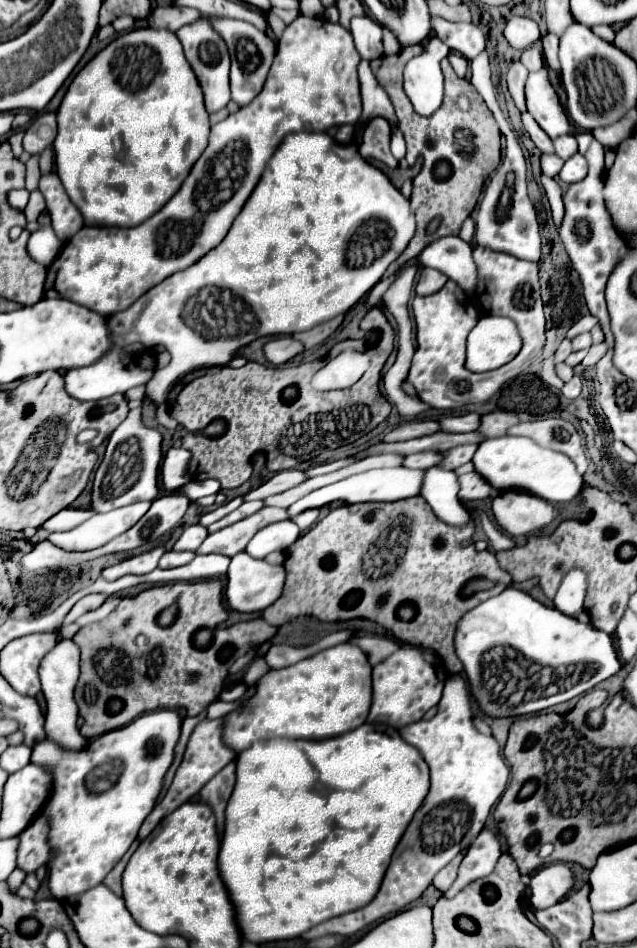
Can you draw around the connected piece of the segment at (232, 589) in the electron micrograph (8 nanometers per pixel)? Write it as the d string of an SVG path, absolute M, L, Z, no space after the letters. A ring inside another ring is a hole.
M237 553L235 557L231 557L231 565L227 571L227 601L235 611L241 613L257 613L267 609L279 595L285 583L285 569L283 567L275 567L269 565L267 561L261 559L253 559L247 553Z

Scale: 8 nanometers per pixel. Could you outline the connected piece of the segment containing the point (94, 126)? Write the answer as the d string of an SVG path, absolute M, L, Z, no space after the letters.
M137 29L137 31L125 33L125 35L117 37L111 45L107 45L101 53L97 53L97 57L91 59L81 69L81 73L73 79L73 83L69 85L69 91L65 93L63 103L57 111L57 123L59 123L59 133L55 139L55 169L57 169L57 175L65 187L71 203L83 215L85 225L133 227L133 225L139 225L141 221L149 219L153 213L157 213L157 209L161 209L179 191L181 183L185 181L185 177L189 175L191 167L201 157L201 153L205 151L207 141L209 141L209 113L203 105L203 93L199 87L199 81L197 81L191 65L187 63L187 59L183 59L183 49L181 49L177 35L169 33L169 31L157 31L157 29Z

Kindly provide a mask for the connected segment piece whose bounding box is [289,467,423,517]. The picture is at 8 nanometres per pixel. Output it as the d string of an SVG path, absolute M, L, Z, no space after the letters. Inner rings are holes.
M391 467L391 469L371 469L365 473L357 473L351 475L339 483L321 487L309 495L305 495L303 499L299 499L297 503L293 503L289 507L289 515L295 517L299 513L303 513L305 509L313 509L313 507L323 507L329 505L333 501L345 501L345 503L365 503L365 501L399 501L399 499L407 499L407 497L415 497L419 495L419 487L421 487L421 473L419 469L405 469L405 467Z

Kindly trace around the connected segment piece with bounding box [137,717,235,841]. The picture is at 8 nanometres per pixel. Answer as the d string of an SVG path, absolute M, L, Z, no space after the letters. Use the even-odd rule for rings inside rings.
M219 717L219 719L201 719L197 725L195 725L195 729L193 729L193 733L191 733L191 737L189 737L189 741L187 741L187 749L185 749L185 755L183 755L183 761L181 761L181 765L177 767L177 771L175 771L175 777L173 777L173 783L171 783L171 787L167 789L167 793L165 793L165 797L155 805L155 809L149 813L149 817L143 821L143 825L141 825L141 829L139 829L139 835L137 835L137 841L143 841L155 827L157 827L157 823L163 819L163 817L167 817L171 811L175 811L179 805L183 805L185 801L189 801L193 795L197 795L199 791L201 791L201 787L217 773L217 771L221 771L227 763L231 763L235 757L233 757L233 749L231 747L227 747L225 743L223 743L223 719Z

